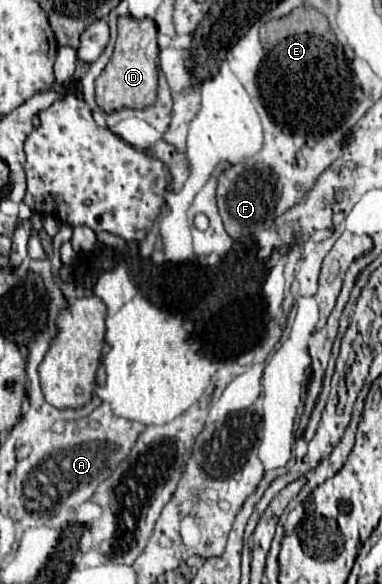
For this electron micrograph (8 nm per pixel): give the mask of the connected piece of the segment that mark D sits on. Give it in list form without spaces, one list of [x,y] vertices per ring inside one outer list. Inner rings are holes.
[[[119,17],[119,37],[111,57],[111,63],[103,69],[99,79],[95,81],[97,105],[105,113],[119,111],[123,107],[129,109],[145,109],[155,105],[157,101],[157,59],[159,59],[159,45],[157,45],[157,27],[151,19],[137,21],[133,17]]]

